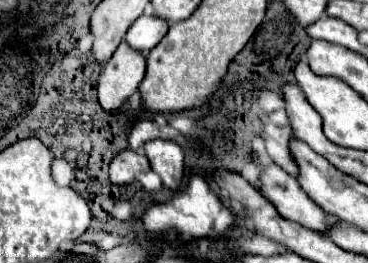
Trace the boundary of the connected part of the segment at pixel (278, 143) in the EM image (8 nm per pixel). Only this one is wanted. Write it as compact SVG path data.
M277 110L269 116L269 122L263 126L263 138L265 138L265 146L267 152L271 154L271 158L275 160L277 166L281 166L285 172L297 176L297 164L293 162L293 154L289 152L289 142L295 138L291 122L287 118L285 110Z

